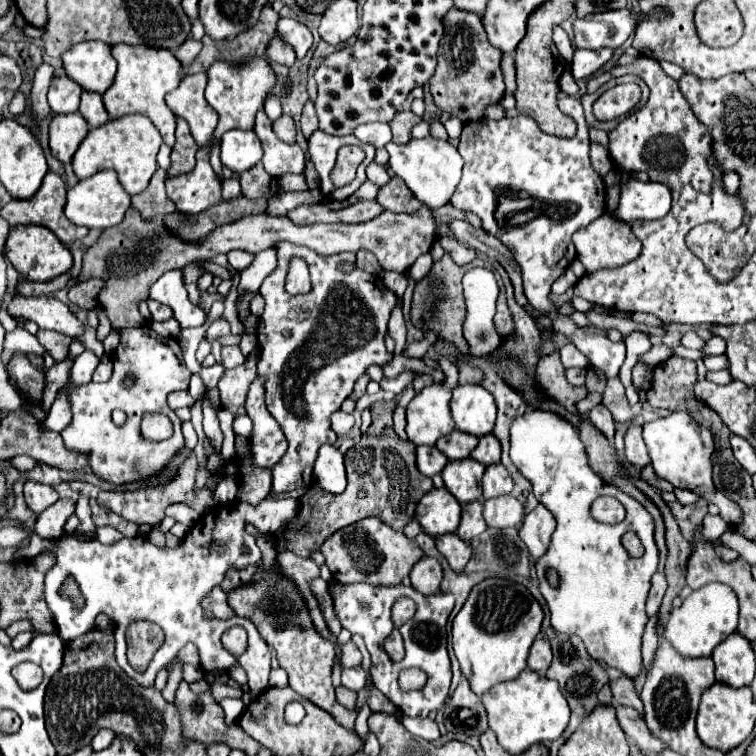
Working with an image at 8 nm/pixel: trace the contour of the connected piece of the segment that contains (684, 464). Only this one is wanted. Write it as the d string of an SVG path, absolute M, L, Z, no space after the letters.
M671 412L669 416L643 424L643 440L651 456L651 466L655 468L655 474L659 478L671 482L675 488L687 488L703 496L707 502L715 504L721 510L719 516L727 522L729 528L739 528L739 524L743 522L739 504L735 500L729 500L725 494L721 494L711 480L711 454L715 446L709 428L705 426L699 428L693 422L693 418L685 412Z

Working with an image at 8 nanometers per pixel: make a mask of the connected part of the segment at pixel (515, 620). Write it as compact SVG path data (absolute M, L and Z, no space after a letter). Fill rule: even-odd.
M487 578L487 580L479 582L477 586L473 586L467 602L459 610L459 614L453 618L451 628L455 656L461 664L461 672L465 674L465 678L469 678L473 692L483 694L499 682L515 680L527 668L527 652L529 652L535 636L541 630L541 622L543 622L543 610L523 584L515 584L515 582L503 580L503 578Z

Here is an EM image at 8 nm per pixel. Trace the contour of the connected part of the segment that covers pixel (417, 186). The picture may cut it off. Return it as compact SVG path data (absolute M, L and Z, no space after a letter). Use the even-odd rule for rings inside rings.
M427 136L421 140L409 140L403 146L389 142L385 148L391 156L389 166L391 166L393 174L399 176L409 186L409 190L415 194L415 198L419 202L427 204L433 210L441 208L449 202L449 198L455 192L455 186L461 180L461 168L463 168L463 160L461 160L457 148L449 140L437 140L433 136Z

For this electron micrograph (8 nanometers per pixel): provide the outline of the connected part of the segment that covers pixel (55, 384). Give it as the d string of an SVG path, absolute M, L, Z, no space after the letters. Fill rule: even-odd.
M65 360L65 362L59 362L55 364L53 368L47 370L45 374L45 388L43 388L43 398L41 398L41 408L47 412L55 398L57 398L57 392L65 386L67 378L69 378L69 370L71 370L71 362L73 360Z

